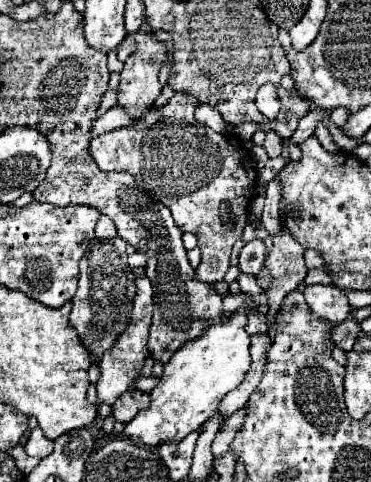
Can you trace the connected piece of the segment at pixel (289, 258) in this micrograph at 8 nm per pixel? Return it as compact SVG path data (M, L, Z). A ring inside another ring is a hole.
M280 225L280 231L272 237L272 241L274 247L268 253L264 269L258 273L258 283L266 289L268 295L268 325L274 321L282 299L292 289L296 289L308 273L304 265L304 247L292 239L288 227Z

